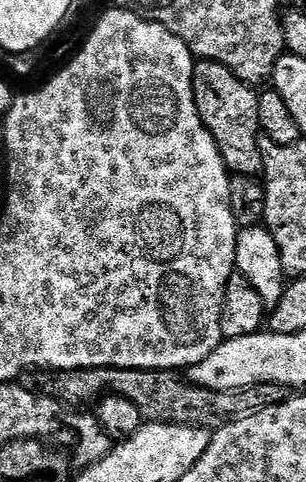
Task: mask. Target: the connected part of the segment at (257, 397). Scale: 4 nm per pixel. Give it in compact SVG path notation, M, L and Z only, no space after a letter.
M113 366L97 370L29 370L23 375L22 385L41 398L58 400L69 408L88 408L107 395L120 395L133 402L145 423L198 426L209 432L238 420L250 420L252 414L287 402L290 397L289 387L278 384L258 384L244 390L211 390L194 386L187 377L171 370L116 370Z

